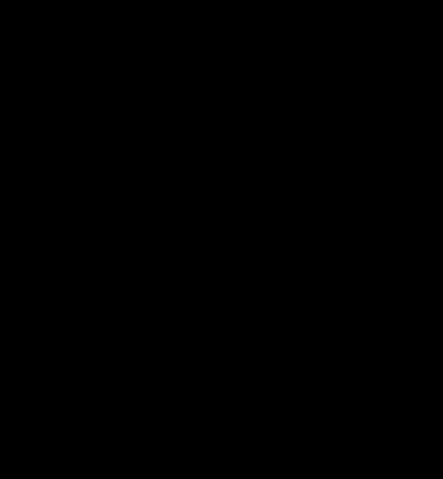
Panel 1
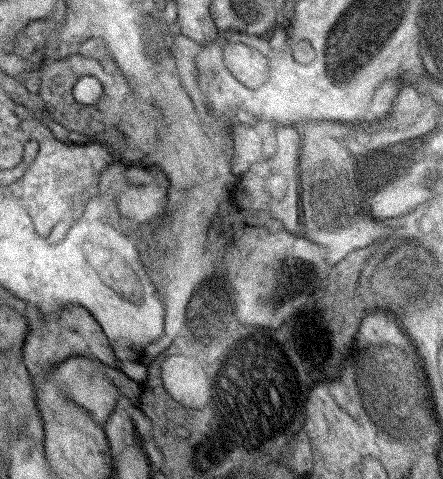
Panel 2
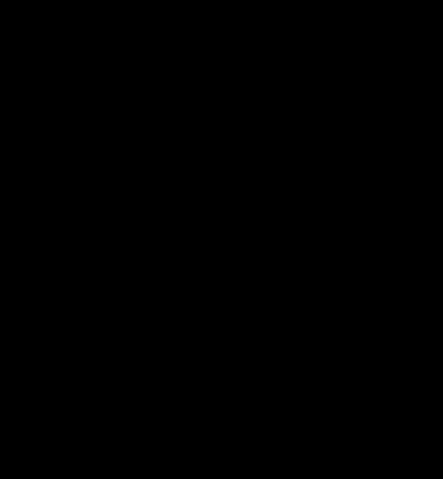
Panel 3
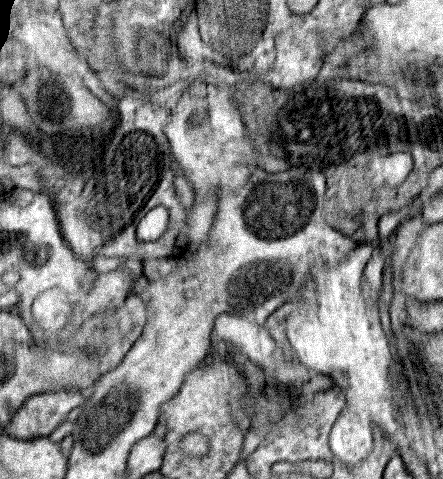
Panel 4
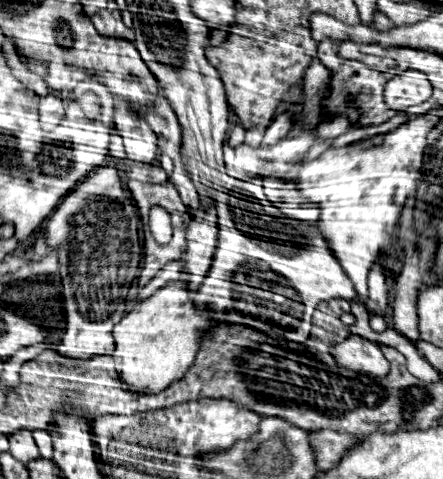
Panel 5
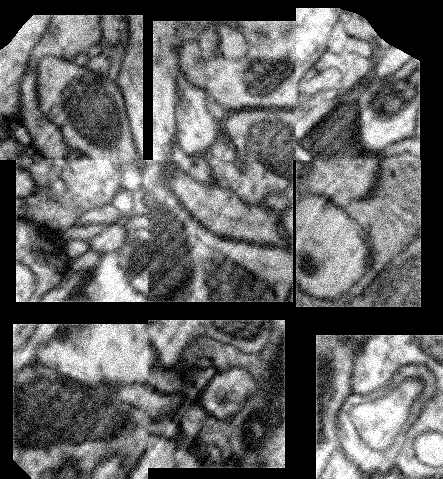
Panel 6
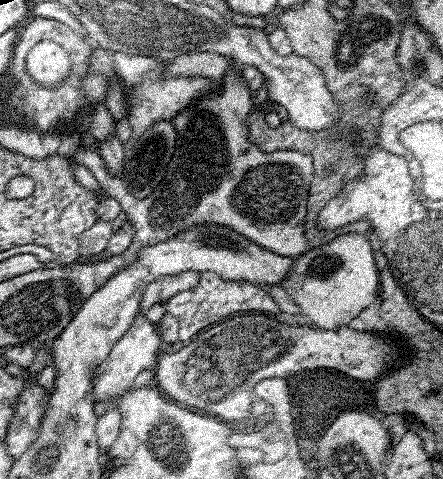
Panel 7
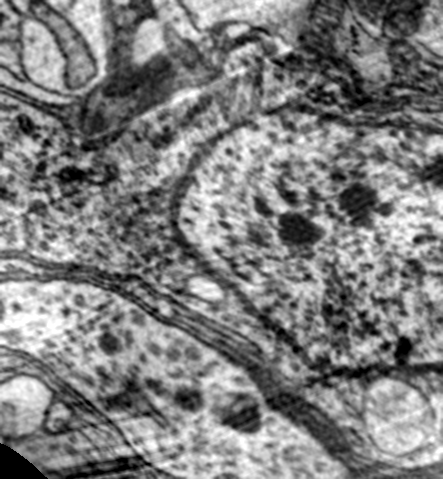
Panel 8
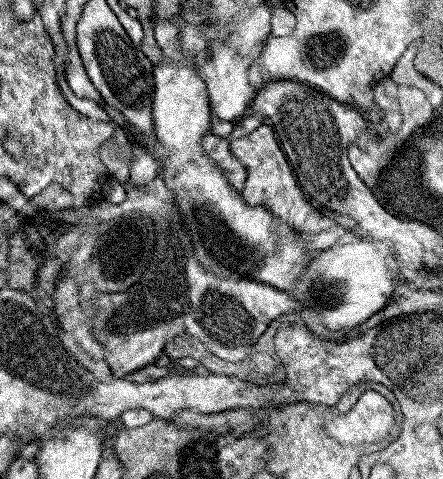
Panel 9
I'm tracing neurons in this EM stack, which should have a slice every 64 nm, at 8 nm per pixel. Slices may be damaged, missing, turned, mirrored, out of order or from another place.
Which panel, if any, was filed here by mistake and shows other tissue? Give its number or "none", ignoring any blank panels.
8

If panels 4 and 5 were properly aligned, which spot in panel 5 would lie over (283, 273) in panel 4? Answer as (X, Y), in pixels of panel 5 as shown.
(276, 237)

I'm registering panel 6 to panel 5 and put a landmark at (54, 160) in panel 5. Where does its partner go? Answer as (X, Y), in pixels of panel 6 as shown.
(261, 81)

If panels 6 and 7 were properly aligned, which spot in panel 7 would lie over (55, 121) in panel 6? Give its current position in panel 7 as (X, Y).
(6, 284)

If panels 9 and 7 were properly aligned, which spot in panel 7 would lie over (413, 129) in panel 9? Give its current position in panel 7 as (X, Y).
(299, 454)

